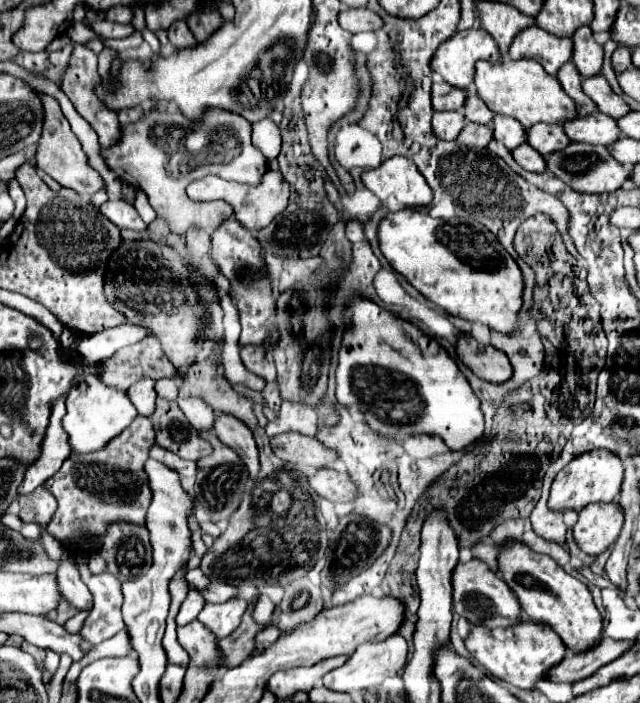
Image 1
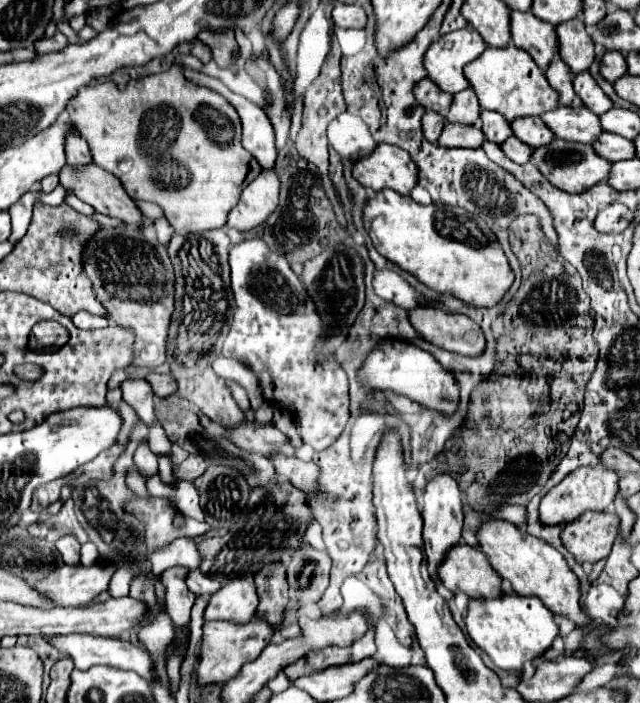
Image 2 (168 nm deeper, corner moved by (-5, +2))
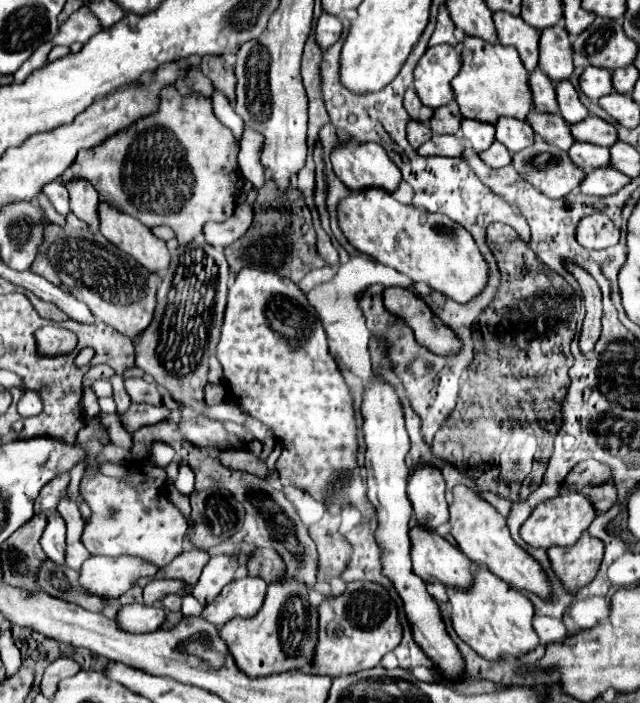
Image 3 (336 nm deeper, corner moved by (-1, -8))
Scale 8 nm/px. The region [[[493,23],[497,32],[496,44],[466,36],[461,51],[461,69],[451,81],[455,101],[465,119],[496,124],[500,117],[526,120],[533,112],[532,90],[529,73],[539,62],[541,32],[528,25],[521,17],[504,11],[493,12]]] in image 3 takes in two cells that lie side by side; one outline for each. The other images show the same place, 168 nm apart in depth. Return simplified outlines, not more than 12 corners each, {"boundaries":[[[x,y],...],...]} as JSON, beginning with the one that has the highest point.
{"boundaries":[[[493,12],[498,42],[515,47],[532,73],[539,62],[541,32],[521,17]],[[466,36],[451,81],[465,119],[533,112],[515,47]]]}

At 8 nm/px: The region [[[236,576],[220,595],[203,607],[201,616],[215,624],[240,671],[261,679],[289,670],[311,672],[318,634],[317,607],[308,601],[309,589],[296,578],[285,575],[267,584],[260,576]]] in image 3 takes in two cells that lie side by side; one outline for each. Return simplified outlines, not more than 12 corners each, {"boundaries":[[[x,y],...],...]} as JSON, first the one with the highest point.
{"boundaries":[[[236,576],[201,616],[220,630],[262,608],[268,584]],[[285,575],[219,630],[240,671],[311,672],[309,589]]]}

